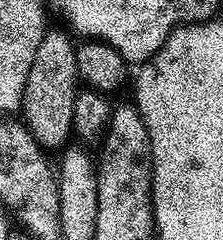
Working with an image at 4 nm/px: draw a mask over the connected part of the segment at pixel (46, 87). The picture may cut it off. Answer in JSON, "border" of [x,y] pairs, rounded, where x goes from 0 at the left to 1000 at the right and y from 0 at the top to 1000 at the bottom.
{"border":[[[233,117],[202,133],[188,179],[170,179],[170,213],[152,213],[152,263],[135,263],[135,313],[117,313],[108,346],[99,504],[202,629],[283,625],[309,600],[305,571],[327,567],[332,413],[350,383],[341,188],[327,158],[287,138]]]}

